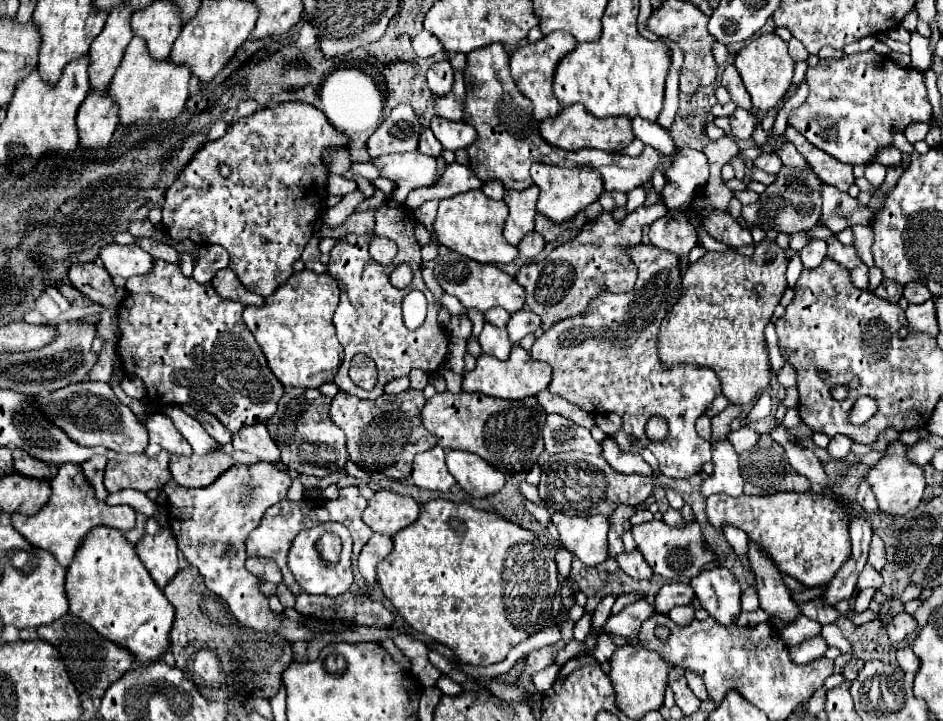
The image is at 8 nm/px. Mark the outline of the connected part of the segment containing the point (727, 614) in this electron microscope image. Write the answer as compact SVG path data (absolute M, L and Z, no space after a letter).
M718 565L710 571L700 573L696 579L690 581L700 599L700 605L720 623L720 625L734 625L736 617L740 615L740 585L734 575Z

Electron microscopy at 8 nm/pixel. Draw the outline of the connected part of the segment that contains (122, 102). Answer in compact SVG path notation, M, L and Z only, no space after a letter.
M134 37L126 49L110 83L110 97L118 105L118 123L122 127L136 125L138 121L172 121L176 119L188 99L190 71L184 65L172 65L170 59L154 61L146 51L146 43Z

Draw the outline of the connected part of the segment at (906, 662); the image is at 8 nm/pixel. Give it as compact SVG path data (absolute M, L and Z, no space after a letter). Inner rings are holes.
M910 647L896 651L896 661L904 673L916 673L918 671L918 657Z

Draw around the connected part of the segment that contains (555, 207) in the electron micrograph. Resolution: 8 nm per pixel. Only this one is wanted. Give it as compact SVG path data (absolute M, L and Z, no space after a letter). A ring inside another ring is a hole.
M536 163L530 169L530 177L532 181L538 185L540 189L540 197L538 197L538 213L542 213L544 217L548 217L552 223L570 223L576 219L576 215L580 211L584 211L590 203L594 203L602 189L602 179L594 169L582 167L582 169L564 169L564 167L552 167L552 165L544 165L544 163Z

